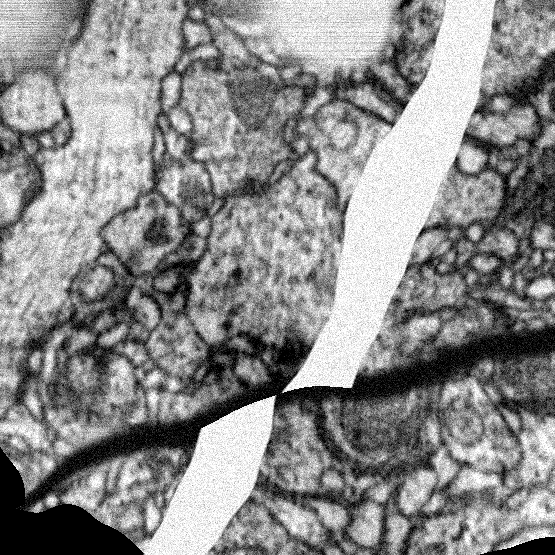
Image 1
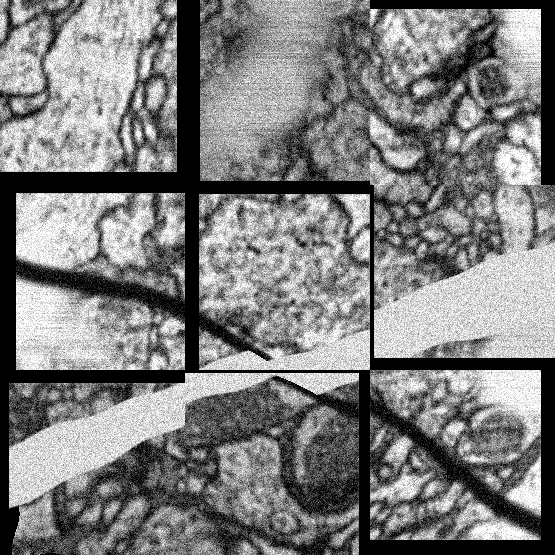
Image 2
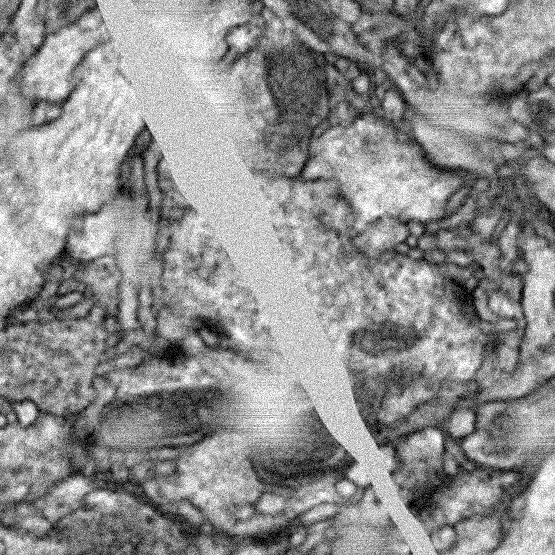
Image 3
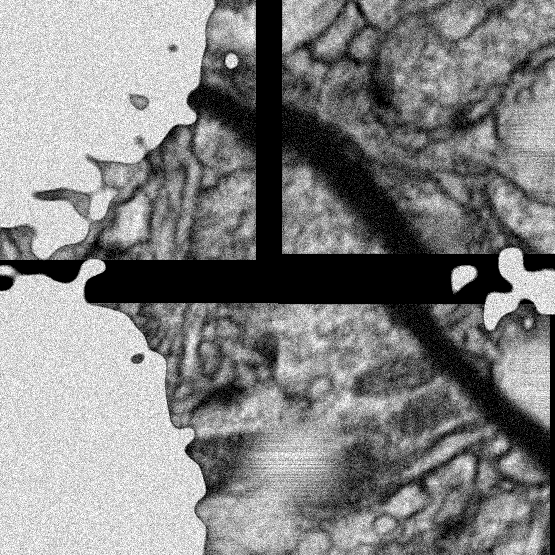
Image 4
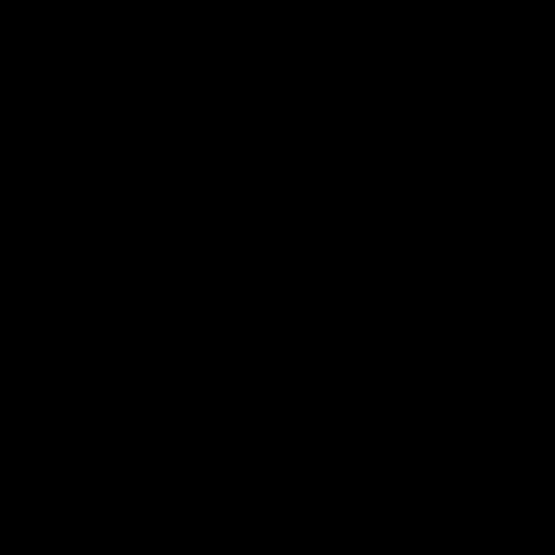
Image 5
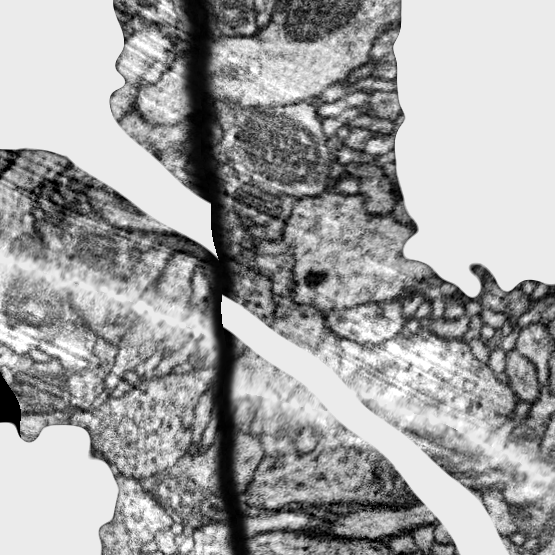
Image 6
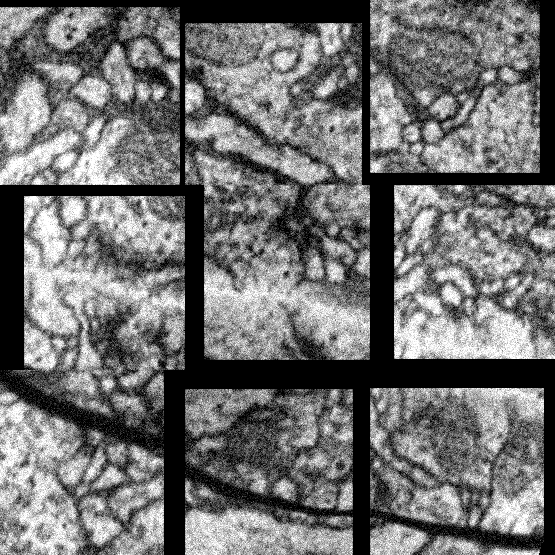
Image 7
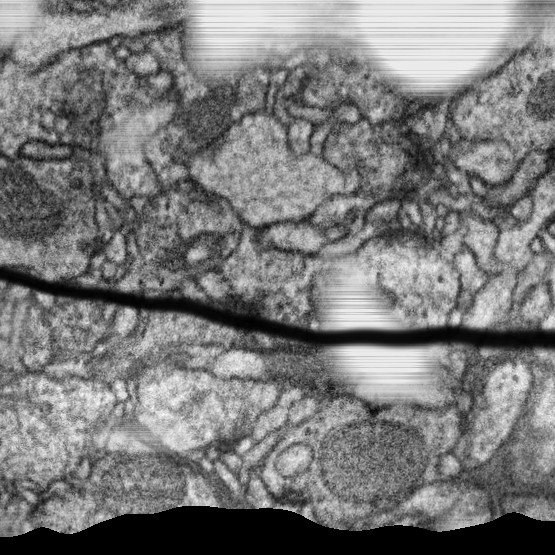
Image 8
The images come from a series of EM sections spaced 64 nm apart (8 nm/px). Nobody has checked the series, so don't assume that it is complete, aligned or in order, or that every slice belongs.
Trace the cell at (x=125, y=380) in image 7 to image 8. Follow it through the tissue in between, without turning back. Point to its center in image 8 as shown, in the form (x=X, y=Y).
(x=318, y=143)

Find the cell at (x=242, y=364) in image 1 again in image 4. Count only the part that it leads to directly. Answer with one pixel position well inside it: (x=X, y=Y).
(x=244, y=378)

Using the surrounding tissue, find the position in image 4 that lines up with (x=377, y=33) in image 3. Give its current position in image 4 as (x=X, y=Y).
(x=328, y=82)

